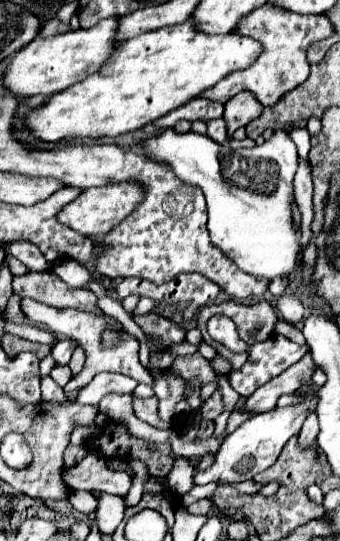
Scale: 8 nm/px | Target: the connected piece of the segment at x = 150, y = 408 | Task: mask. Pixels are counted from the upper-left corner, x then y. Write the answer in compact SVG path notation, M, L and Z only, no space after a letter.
M153 396L153 398L133 398L133 412L135 412L135 416L137 416L139 420L143 420L143 422L155 426L155 428L165 428L165 430L169 430L169 428L175 426L175 420L163 422L163 420L159 418L159 414L157 414L157 398L155 398L155 396Z

